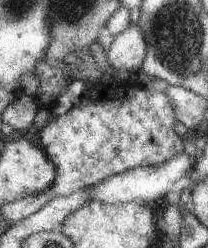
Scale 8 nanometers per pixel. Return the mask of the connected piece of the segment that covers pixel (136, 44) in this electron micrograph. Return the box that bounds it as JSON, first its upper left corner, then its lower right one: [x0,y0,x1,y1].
[105,24,146,73]

